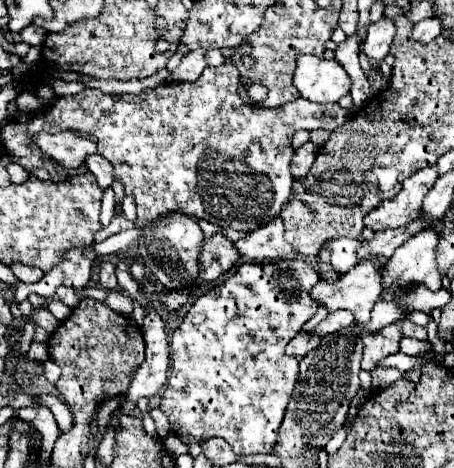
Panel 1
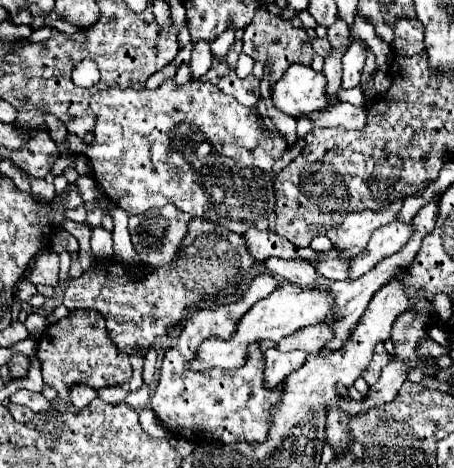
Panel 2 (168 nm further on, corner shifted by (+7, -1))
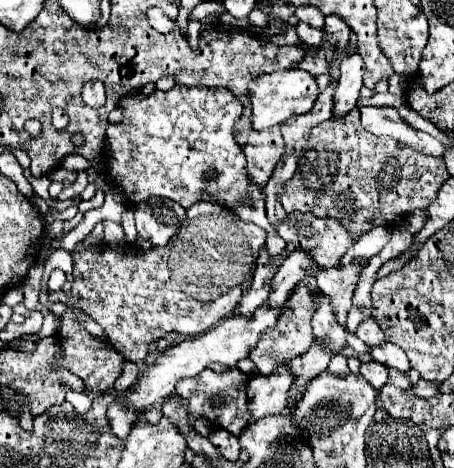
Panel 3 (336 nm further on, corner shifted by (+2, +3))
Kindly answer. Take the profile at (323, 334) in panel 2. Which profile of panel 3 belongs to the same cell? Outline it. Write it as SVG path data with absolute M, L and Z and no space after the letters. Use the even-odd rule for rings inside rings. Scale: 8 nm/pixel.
M298 283L292 289L290 299L286 301L286 311L282 311L282 319L278 319L278 327L274 327L274 331L264 331L262 339L258 341L258 347L254 347L254 351L250 351L248 359L258 367L260 375L272 375L274 369L278 367L278 363L286 363L298 355L304 355L310 345L312 345L312 311L310 311L310 299L296 299L294 301L294 291L318 291L316 287L312 287L310 283Z

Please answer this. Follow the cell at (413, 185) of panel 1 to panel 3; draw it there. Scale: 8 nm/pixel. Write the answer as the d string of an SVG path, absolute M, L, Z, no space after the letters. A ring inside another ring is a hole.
M300 211L288 213L288 217L278 225L278 235L286 243L292 243L296 251L310 251L310 257L324 269L338 265L346 249L354 245L354 239L348 235L342 223L338 223L338 219L320 219L312 213L300 213Z

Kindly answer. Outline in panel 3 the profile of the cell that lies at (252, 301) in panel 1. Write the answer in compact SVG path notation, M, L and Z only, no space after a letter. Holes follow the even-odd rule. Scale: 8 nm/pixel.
M204 369L200 375L192 379L182 379L176 383L176 397L182 397L188 401L188 413L190 413L190 423L194 423L194 417L204 417L212 427L222 427L230 431L232 435L240 435L246 423L250 421L248 413L248 399L246 399L246 387L248 387L248 377L240 369L230 369L222 375Z

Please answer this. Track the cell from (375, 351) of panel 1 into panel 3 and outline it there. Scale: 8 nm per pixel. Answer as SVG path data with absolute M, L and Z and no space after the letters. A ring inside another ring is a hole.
M372 361L372 363L362 363L362 365L360 365L360 373L364 375L364 379L366 379L374 389L380 389L380 387L386 383L386 379L388 379L388 367L384 367L382 363L376 363L376 361Z

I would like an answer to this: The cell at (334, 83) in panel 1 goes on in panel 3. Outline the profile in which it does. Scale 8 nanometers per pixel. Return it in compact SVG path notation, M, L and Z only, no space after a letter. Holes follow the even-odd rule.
M286 69L286 71L258 75L258 79L250 81L248 91L250 91L252 127L260 131L272 125L282 125L292 115L308 113L314 107L314 101L318 97L318 83L310 73L302 69Z

